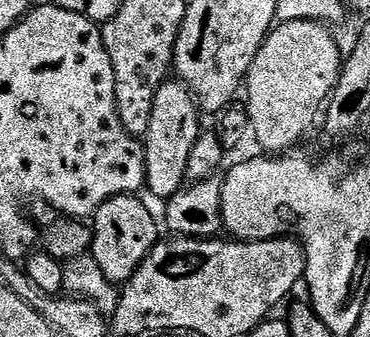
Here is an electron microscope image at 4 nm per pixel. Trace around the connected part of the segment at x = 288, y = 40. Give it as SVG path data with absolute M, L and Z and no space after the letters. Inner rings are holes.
M293 20L278 23L263 42L259 54L255 54L255 62L251 62L251 70L243 85L249 91L249 126L252 135L262 144L269 154L285 154L293 148L309 132L313 123L318 123L327 101L333 94L333 87L341 76L343 67L343 48L328 32L326 25L319 20Z

